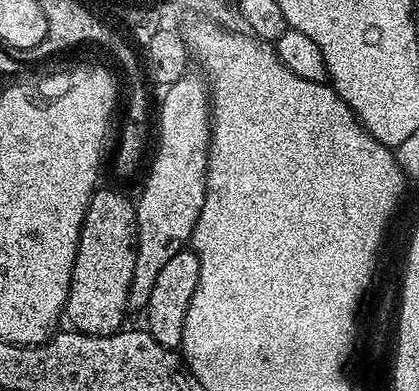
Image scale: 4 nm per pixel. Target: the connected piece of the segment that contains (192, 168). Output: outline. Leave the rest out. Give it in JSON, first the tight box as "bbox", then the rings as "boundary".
{"bbox":[128,75,212,311],"boundary":[[[185,75],[182,79],[178,79],[178,83],[167,86],[163,90],[164,98],[160,101],[160,129],[158,125],[158,144],[155,146],[154,156],[151,158],[152,166],[148,169],[148,178],[144,181],[144,190],[140,193],[140,198],[135,198],[136,207],[136,258],[134,259],[134,279],[130,287],[130,299],[128,300],[129,310],[140,311],[147,310],[148,300],[150,299],[150,291],[154,291],[154,283],[158,279],[158,271],[162,271],[162,267],[166,267],[166,263],[170,263],[170,259],[174,259],[174,255],[178,255],[191,242],[192,232],[198,223],[198,215],[202,211],[202,203],[206,199],[206,175],[208,174],[208,145],[212,142],[212,115],[210,112],[210,94],[203,76]]]}

